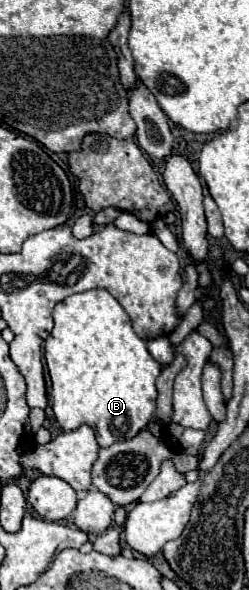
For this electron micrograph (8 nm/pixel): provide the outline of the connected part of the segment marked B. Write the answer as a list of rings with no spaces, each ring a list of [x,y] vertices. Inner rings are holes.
[[[107,289],[75,293],[55,305],[53,321],[55,327],[45,339],[45,361],[51,375],[51,407],[61,429],[71,431],[87,423],[95,429],[101,447],[133,439],[155,413],[155,379],[161,373],[161,365],[149,355],[147,343],[135,335],[121,303]]]

